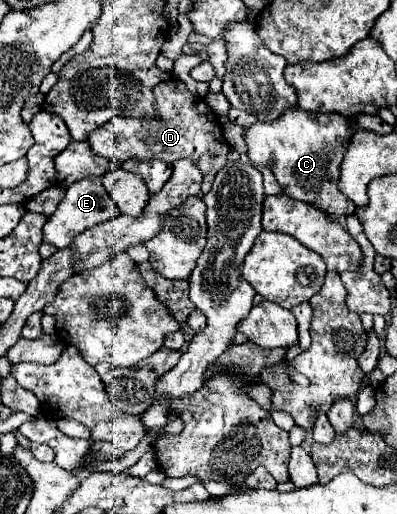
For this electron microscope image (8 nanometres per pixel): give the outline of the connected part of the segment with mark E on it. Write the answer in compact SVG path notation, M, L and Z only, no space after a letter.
M86 177L86 179L76 181L74 185L70 185L66 189L66 195L60 201L58 209L48 217L48 221L44 225L44 241L56 245L58 249L68 247L76 235L80 235L82 231L86 231L86 229L90 229L102 221L116 217L118 213L120 211L114 205L112 197L108 197L104 185L102 185L102 179L100 177Z

